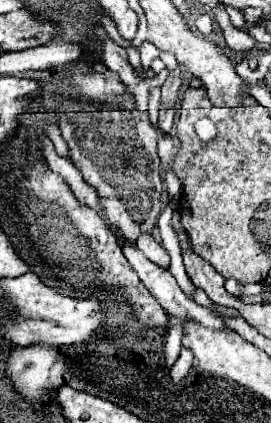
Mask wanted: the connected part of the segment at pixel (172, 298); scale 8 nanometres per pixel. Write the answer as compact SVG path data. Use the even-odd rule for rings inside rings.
M124 245L124 257L128 259L130 267L138 273L142 285L152 293L152 297L164 307L164 311L176 319L192 319L204 327L212 327L212 329L226 329L224 321L214 315L210 309L196 305L194 301L190 301L180 285L176 283L176 279L170 275L170 271L160 269L158 265L150 263L142 251L138 251L136 247L126 247Z

